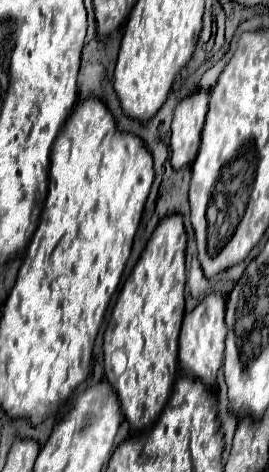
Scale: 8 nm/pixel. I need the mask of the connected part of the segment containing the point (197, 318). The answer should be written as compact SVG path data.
M215 292L205 296L189 314L185 314L183 324L181 324L181 334L179 334L179 364L181 368L199 378L205 386L213 386L215 384L215 376L217 370L223 364L223 348L225 348L225 298Z

